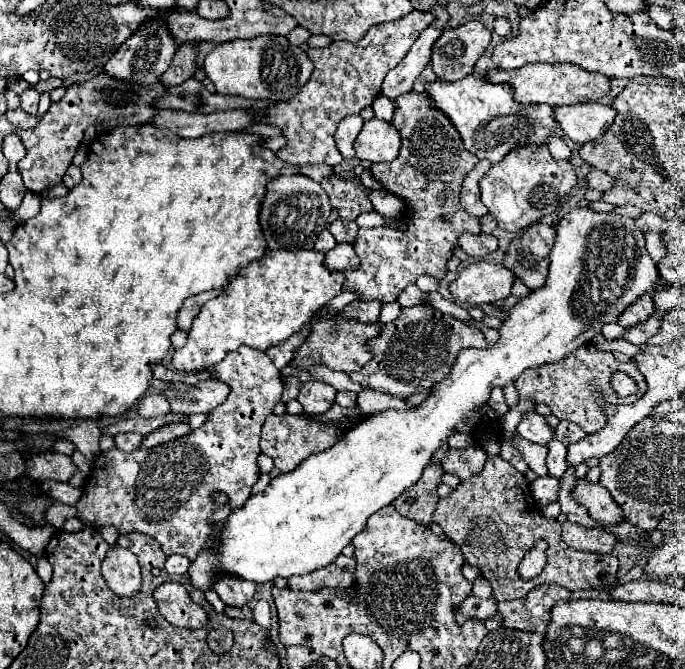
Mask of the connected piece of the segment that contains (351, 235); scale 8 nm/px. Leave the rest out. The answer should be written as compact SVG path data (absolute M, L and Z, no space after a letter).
M336 220L328 226L330 234L336 238L336 242L346 242L346 244L352 244L356 240L356 234L358 234L358 224L356 222L346 222L346 220Z

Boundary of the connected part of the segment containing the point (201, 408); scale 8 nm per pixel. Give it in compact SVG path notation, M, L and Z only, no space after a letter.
M206 380L196 386L178 382L178 384L168 384L166 390L162 390L162 394L168 398L172 412L208 414L228 398L230 388L222 380Z

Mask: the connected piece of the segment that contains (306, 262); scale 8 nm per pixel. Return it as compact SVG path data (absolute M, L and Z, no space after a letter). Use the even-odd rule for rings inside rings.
M268 250L260 260L250 262L250 266L246 266L240 276L224 288L228 290L226 294L200 308L192 322L186 346L176 350L172 356L174 368L180 372L198 372L218 364L240 344L264 352L284 342L310 322L314 312L342 292L344 280L342 272L334 272L324 266L322 252Z

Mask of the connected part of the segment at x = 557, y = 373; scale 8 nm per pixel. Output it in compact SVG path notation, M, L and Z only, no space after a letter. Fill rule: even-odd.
M582 344L578 350L574 350L572 354L564 356L564 360L558 360L556 364L544 364L540 368L530 368L528 372L522 372L520 378L516 380L516 386L518 386L520 398L528 396L528 398L534 398L534 402L542 402L542 404L550 406L552 414L558 420L574 422L586 434L598 432L600 428L604 428L604 422L606 422L604 414L600 414L596 404L594 404L596 396L602 396L602 398L606 398L612 404L632 404L640 396L644 396L644 392L646 392L644 376L638 372L634 360L618 362L614 358L614 354L602 352L594 344ZM614 372L624 372L630 378L638 380L638 394L632 394L632 396L626 396L626 398L618 396L612 390L612 386L610 386L610 378L612 378Z

